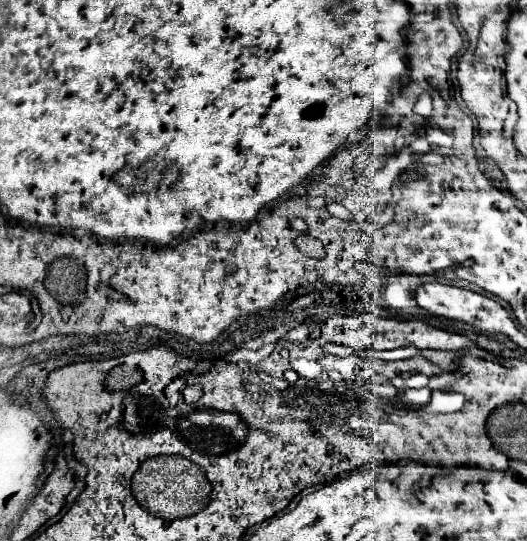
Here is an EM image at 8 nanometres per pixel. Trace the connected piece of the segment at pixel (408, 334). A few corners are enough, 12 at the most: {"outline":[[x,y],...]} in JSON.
{"outline":[[328,316],[320,340],[350,348],[468,352],[466,336],[420,320]]}

